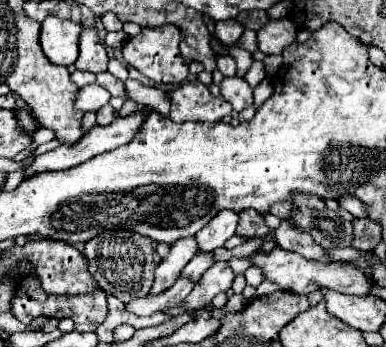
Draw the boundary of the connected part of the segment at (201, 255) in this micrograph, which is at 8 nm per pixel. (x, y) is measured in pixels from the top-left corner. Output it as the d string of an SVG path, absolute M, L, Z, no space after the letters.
M198 252L186 266L184 266L184 270L182 270L182 278L190 278L192 282L196 282L206 270L208 270L208 266L212 264L214 260L212 260L212 254L210 252Z

